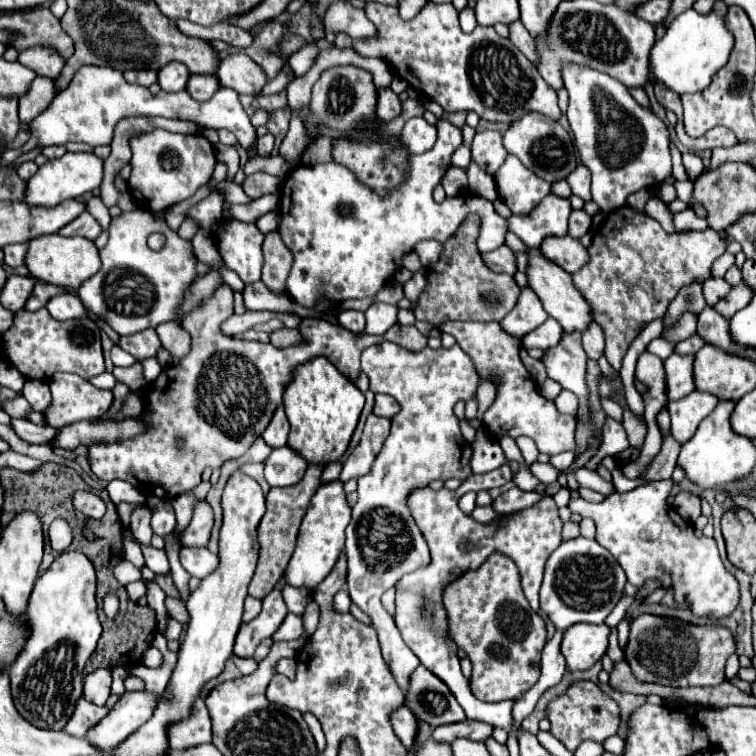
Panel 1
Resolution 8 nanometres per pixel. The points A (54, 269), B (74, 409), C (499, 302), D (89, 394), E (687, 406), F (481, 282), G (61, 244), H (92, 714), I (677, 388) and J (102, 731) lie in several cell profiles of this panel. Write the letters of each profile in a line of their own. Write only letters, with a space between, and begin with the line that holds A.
A G
B D
C F
E
H
I
J

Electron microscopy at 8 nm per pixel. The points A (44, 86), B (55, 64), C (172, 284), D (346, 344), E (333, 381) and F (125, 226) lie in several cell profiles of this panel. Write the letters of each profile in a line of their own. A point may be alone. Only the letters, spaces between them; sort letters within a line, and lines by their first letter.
A
B
C F
D
E

